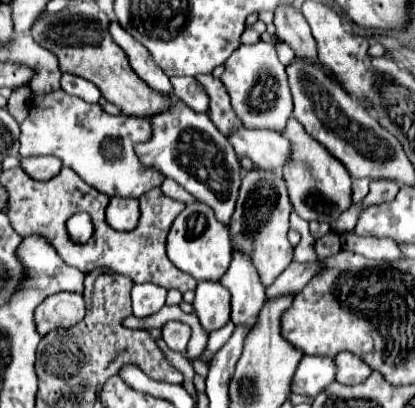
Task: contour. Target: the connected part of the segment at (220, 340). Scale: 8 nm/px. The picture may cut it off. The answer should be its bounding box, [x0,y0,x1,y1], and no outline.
[201,319,235,363]

